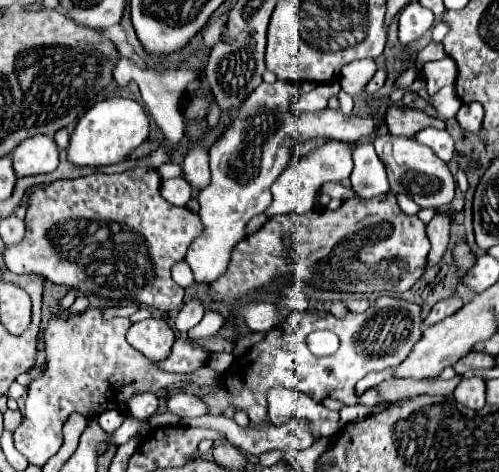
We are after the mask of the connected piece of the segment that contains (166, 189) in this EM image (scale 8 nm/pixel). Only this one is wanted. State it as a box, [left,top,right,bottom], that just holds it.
[161,178,191,206]

